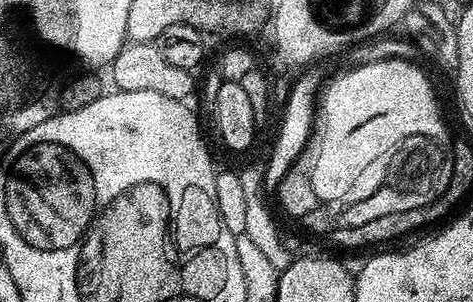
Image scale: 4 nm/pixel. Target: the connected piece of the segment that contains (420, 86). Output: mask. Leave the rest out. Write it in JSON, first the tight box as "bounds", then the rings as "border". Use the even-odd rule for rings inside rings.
{"bounds":[313,56,449,208],"border":[[[384,56],[378,60],[352,65],[352,70],[339,74],[331,83],[326,83],[321,97],[317,102],[317,137],[321,140],[321,153],[317,155],[317,165],[314,166],[313,187],[317,192],[320,203],[327,203],[335,198],[340,207],[346,208],[353,204],[355,198],[363,198],[363,194],[371,194],[375,186],[379,186],[379,178],[383,178],[383,166],[387,166],[387,158],[391,158],[391,150],[395,150],[395,142],[403,138],[403,134],[415,134],[415,130],[423,130],[423,134],[435,134],[435,138],[443,138],[443,133],[449,129],[448,123],[443,122],[443,114],[439,111],[439,102],[435,99],[435,90],[431,82],[411,62],[406,62],[403,56]]]}

